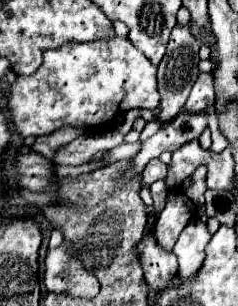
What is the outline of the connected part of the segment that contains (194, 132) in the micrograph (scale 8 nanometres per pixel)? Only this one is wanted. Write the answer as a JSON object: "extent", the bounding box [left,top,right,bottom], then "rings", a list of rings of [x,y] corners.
{"extent":[127,112,209,178],"rings":[[[197,112],[197,114],[179,114],[173,122],[165,124],[155,136],[141,142],[141,152],[133,158],[133,170],[127,174],[129,178],[145,168],[145,164],[151,158],[159,158],[161,152],[175,152],[183,144],[197,140],[203,130],[209,126],[209,114]]]}

